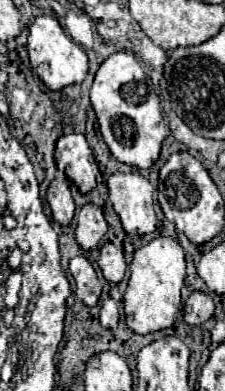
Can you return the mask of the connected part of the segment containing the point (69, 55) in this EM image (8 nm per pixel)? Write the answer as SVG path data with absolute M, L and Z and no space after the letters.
M37 16L35 22L29 26L29 40L27 40L29 60L33 72L43 80L49 90L61 90L69 84L83 82L87 76L87 54L85 50L65 34L63 26L55 16Z

